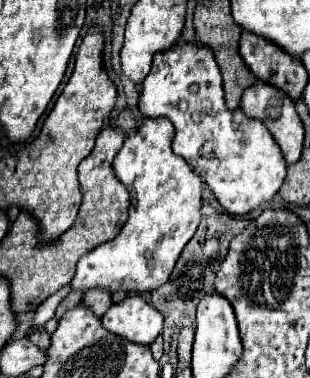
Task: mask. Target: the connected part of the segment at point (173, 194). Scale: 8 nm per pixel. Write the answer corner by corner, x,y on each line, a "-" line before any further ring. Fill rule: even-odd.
144,119
144,123
140,125
138,131
134,131
130,137
126,137
122,149
118,151
116,159
114,159
114,171
118,175
118,179
128,187
130,191
130,215
128,221
124,223
124,227
120,229
120,233
112,239
106,241
98,247
94,247
90,253
86,253
80,261
78,261
78,269
76,275
72,279
72,289
94,289
94,287
102,287
110,293
114,291
130,291
130,293
144,293
144,291
152,291
162,287
182,249
186,247
186,243
192,239
192,235
198,229
200,223
200,207
202,207
202,189
204,189
204,181
202,177
194,175
192,169
188,169
188,163
172,153
172,139
174,139
174,125
168,119

